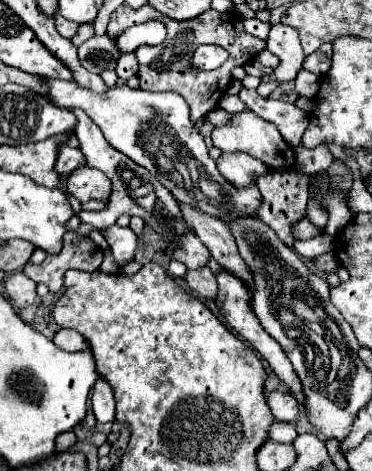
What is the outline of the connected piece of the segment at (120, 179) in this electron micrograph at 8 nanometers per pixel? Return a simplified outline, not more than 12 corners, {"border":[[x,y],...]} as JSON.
{"border":[[72,108],[88,166],[112,182],[108,208],[81,211],[104,230],[140,216],[168,250],[192,230],[176,198]]}

